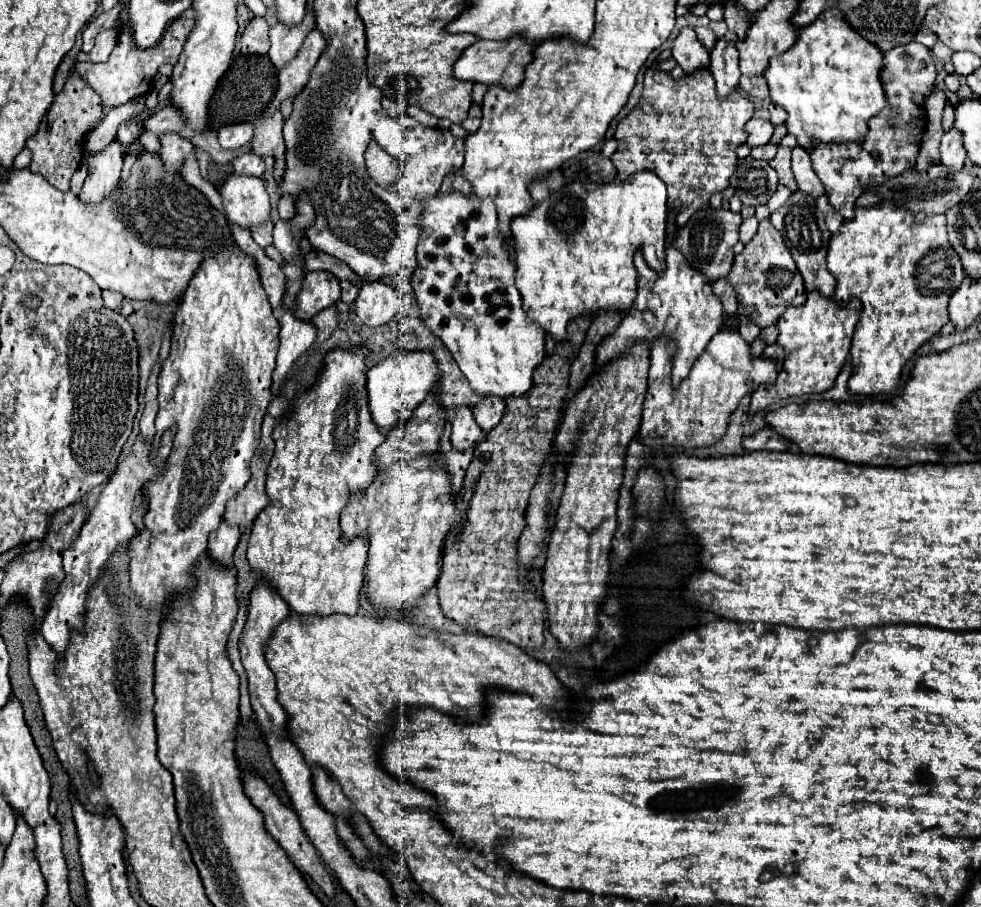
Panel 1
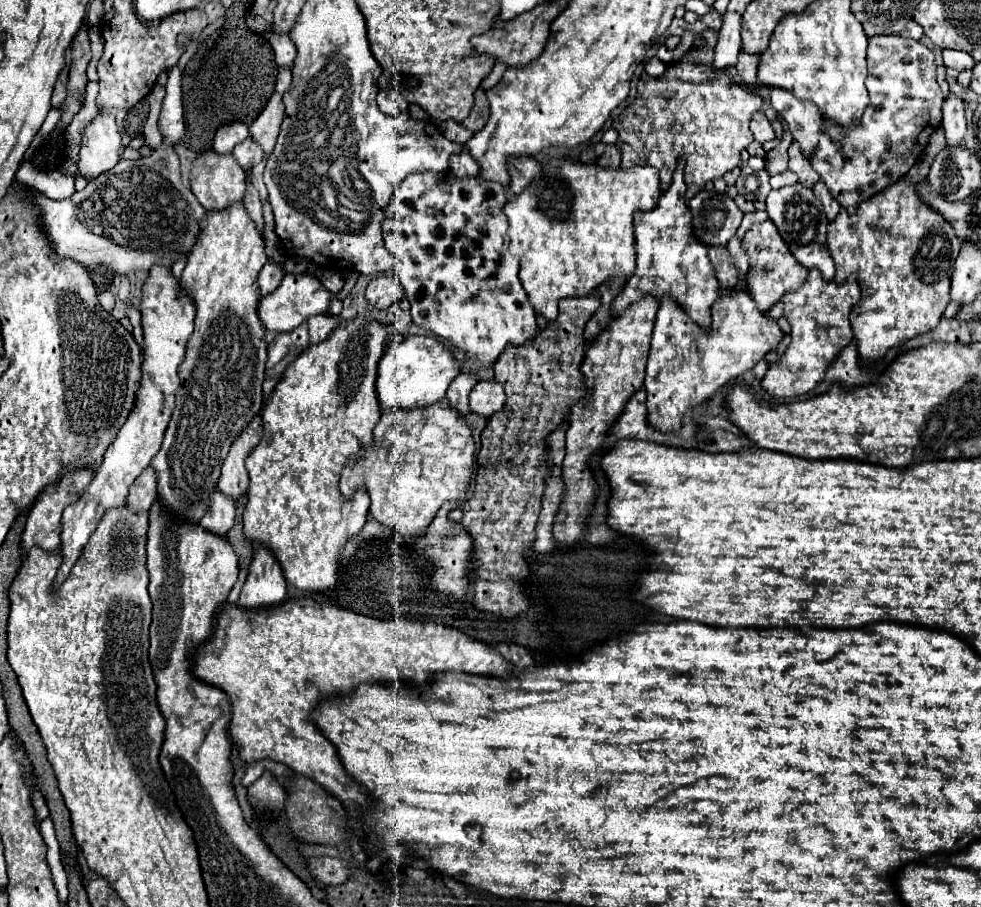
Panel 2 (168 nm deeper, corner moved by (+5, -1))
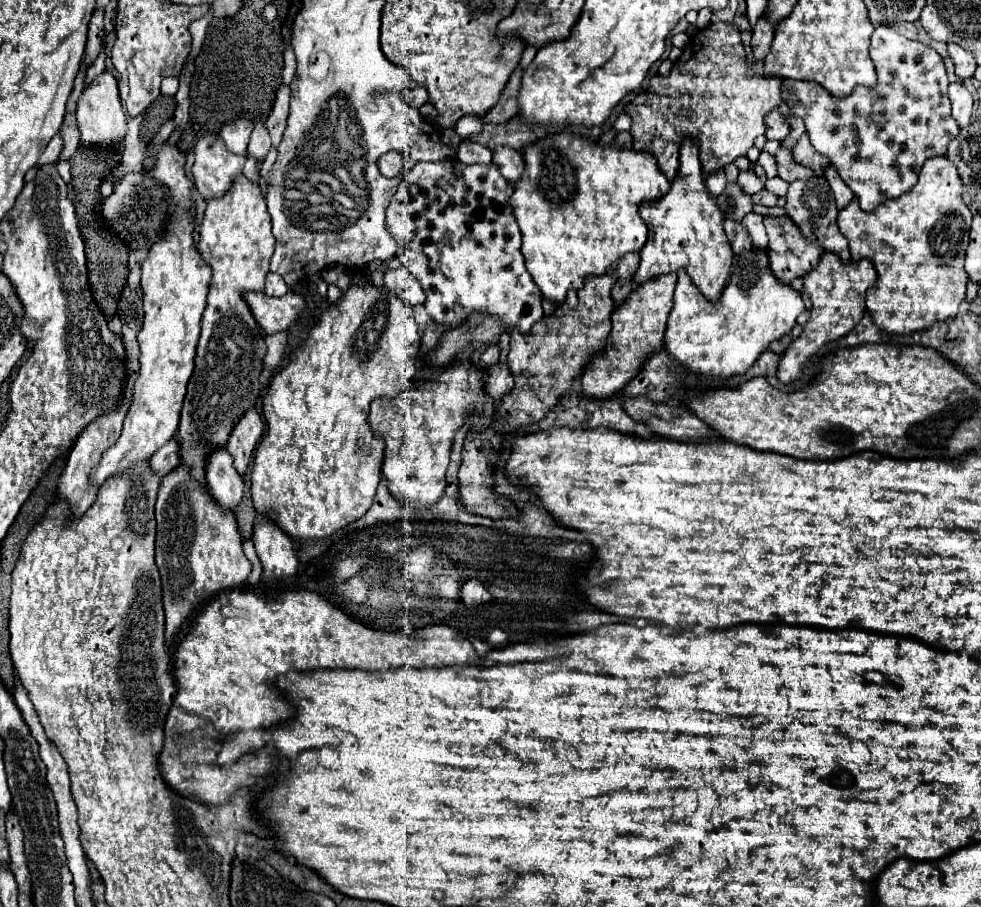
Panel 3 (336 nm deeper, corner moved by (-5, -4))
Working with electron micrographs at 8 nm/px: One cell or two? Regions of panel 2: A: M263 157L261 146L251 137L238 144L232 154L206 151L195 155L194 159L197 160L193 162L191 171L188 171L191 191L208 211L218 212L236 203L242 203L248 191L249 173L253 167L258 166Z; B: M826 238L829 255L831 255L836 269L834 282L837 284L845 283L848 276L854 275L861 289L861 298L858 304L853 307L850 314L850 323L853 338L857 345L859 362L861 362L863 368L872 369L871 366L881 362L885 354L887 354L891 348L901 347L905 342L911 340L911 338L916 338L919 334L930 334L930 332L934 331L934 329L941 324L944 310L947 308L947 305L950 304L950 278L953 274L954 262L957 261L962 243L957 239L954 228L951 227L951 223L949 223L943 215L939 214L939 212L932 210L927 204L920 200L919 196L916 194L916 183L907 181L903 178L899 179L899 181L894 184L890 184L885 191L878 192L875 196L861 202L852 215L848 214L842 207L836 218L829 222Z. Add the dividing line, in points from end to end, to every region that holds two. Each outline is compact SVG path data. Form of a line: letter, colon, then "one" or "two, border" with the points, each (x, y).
A: two, border (232, 154), (234, 160), (248, 174)
B: one

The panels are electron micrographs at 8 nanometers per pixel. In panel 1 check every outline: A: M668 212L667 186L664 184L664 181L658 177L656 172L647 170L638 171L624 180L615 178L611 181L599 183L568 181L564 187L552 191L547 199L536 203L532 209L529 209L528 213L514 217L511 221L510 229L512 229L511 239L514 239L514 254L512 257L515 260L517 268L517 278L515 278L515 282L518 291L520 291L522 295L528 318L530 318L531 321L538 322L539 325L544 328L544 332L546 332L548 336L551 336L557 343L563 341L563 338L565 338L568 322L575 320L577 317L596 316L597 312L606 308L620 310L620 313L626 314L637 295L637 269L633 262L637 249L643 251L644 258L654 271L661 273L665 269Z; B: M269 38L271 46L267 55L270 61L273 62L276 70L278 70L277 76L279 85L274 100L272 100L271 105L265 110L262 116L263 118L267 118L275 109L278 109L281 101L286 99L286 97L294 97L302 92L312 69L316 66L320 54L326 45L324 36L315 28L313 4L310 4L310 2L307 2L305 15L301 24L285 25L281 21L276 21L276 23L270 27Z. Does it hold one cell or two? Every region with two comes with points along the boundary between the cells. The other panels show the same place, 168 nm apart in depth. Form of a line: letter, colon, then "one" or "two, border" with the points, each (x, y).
A: one
B: two, border (314, 27), (305, 36), (298, 51), (278, 71)

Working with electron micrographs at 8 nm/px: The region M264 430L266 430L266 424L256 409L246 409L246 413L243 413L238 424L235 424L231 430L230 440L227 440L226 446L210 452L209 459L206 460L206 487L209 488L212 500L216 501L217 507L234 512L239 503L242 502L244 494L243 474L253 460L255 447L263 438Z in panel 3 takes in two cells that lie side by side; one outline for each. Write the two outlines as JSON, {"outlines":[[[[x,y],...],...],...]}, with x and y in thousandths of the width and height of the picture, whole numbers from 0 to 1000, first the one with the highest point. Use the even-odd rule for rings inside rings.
{"outlines":[[[[260,450],[251,451],[243,467],[235,474],[230,495],[239,507],[240,518],[248,525],[258,507],[260,493],[268,483],[271,467]]],[[[230,493],[214,498],[210,507],[210,537],[221,559],[239,564],[249,545],[248,525],[240,518],[239,507]]]]}

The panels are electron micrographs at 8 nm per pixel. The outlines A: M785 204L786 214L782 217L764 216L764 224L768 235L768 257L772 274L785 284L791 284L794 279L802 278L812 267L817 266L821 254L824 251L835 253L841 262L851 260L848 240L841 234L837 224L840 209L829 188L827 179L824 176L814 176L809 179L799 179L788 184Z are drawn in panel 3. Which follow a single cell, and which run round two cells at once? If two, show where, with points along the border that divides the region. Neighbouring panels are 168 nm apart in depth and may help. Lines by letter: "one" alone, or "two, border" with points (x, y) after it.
A: two, border (786, 213), (804, 236), (814, 240), (824, 250)

